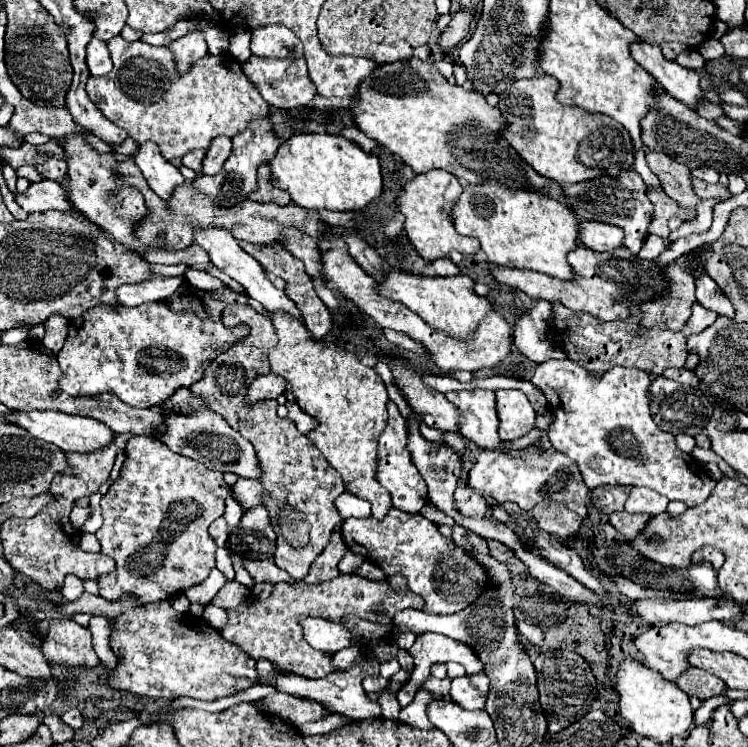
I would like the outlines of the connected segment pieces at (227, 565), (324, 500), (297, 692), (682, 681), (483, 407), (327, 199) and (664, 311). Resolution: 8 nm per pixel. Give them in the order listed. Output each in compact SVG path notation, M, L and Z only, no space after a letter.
M218 547L215 552L216 567L225 575L228 581L235 577L232 561L226 547Z
M229 304L223 310L225 328L237 328L241 324L249 326L249 336L231 344L225 352L213 360L199 382L191 386L193 394L201 394L209 408L221 414L231 428L235 428L243 438L247 438L257 452L259 464L263 466L263 488L269 492L265 498L265 508L271 514L271 524L277 534L275 562L279 568L289 572L293 580L303 580L315 562L315 558L329 544L331 534L341 522L335 510L335 498L345 490L339 472L327 462L319 448L303 434L289 418L279 418L278 402L266 400L253 406L243 406L247 386L261 374L269 374L269 350L275 346L275 328L271 320L255 312L249 304Z
M259 660L257 662L257 670L259 670L261 678L265 678L265 676L267 678L275 678L275 686L277 686L279 692L287 692L287 694L293 694L293 696L317 700L317 702L325 704L327 710L331 710L331 712L337 712L337 714L343 714L343 716L349 716L349 718L355 718L355 720L381 716L381 704L367 696L367 692L359 684L359 676L355 676L353 672L331 672L325 678L311 680L311 678L303 678L303 676L293 674L293 672L281 672L269 660Z
M691 668L685 674L681 674L677 678L677 686L683 692L687 692L689 696L695 696L699 700L707 700L711 696L725 694L725 690L727 690L725 682L721 682L719 678L715 678L713 674L701 670L701 668Z
M459 390L445 394L461 410L461 428L459 432L475 442L480 448L509 452L505 442L499 438L499 416L497 416L497 398L493 390Z
M295 134L291 142L279 146L269 166L273 170L273 186L277 182L279 188L289 192L297 206L311 210L363 210L383 192L377 156L363 152L359 144L343 136Z
M677 262L665 266L665 272L667 278L671 278L669 296L641 305L641 327L650 328L656 323L664 323L672 330L682 331L695 302L695 276L689 270L683 270Z

